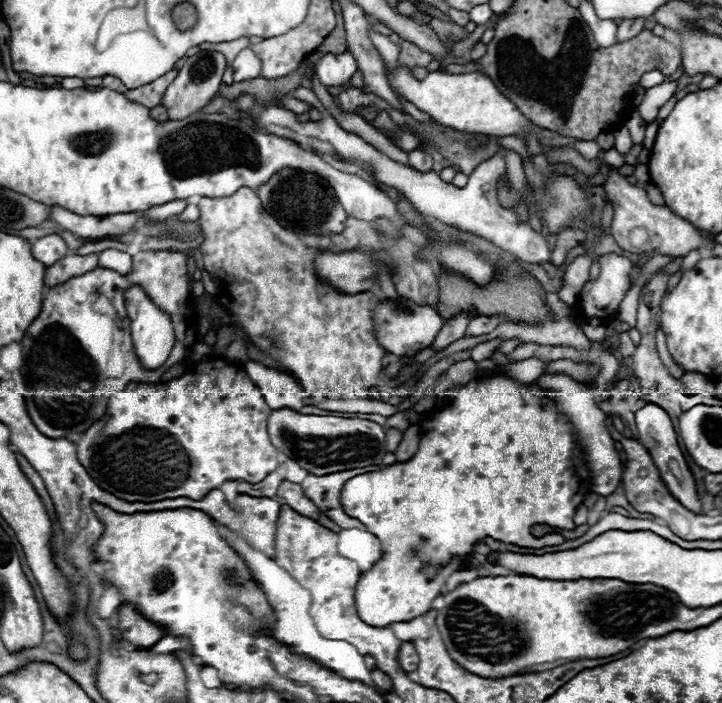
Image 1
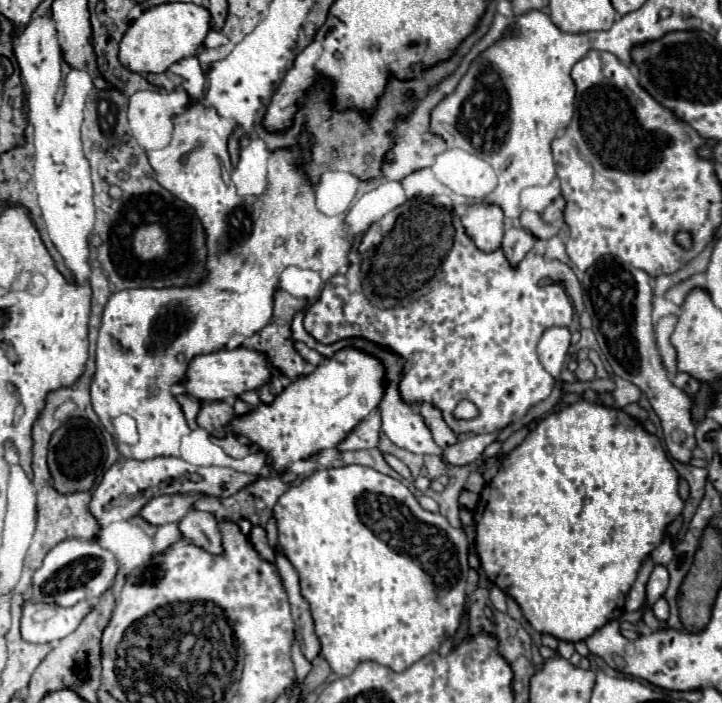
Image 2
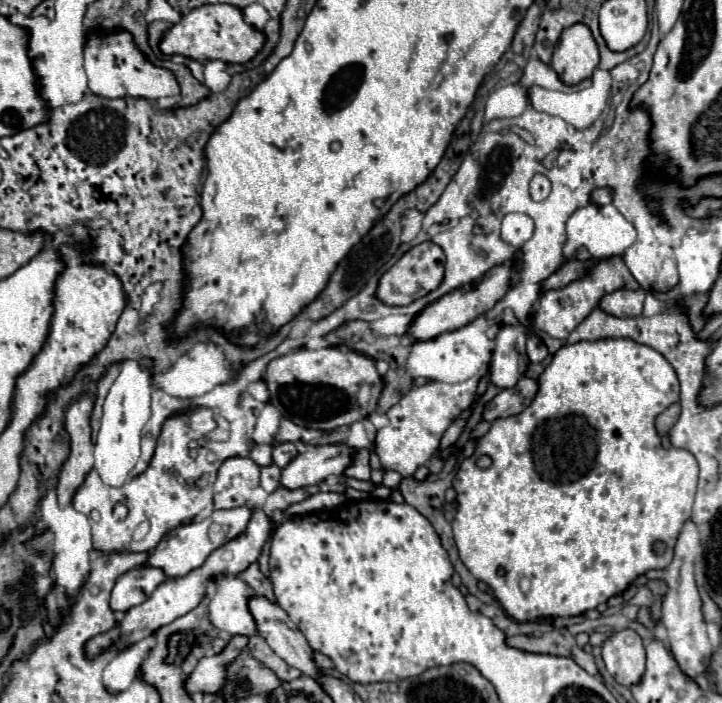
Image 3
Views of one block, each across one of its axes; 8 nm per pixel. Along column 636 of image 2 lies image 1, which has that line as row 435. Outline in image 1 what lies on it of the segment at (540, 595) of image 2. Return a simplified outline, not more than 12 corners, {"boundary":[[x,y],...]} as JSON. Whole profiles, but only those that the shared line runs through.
{"boundary":[[452,390],[418,452],[354,476],[370,626],[430,610],[490,536],[559,545],[590,474],[550,402]]}

